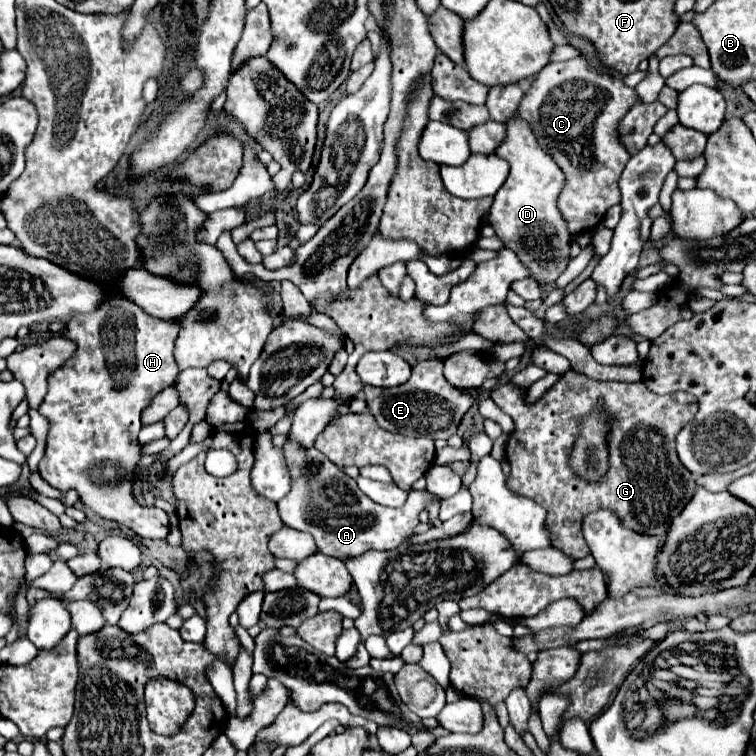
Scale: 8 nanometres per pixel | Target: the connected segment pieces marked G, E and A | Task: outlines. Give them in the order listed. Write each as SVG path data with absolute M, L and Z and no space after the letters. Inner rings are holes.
M563 374L561 380L557 380L537 402L527 404L527 392L521 390L519 386L507 382L501 384L497 390L491 394L493 402L513 418L513 432L507 438L505 446L505 460L511 466L511 474L507 478L507 488L519 496L531 498L537 504L541 504L547 510L547 520L545 526L551 534L551 546L561 550L573 560L589 556L589 546L585 544L581 526L583 526L583 516L589 512L609 508L615 512L615 516L621 520L621 524L633 532L647 534L647 536L663 536L667 528L671 526L673 518L681 514L685 504L693 498L693 492L697 488L693 474L687 472L687 468L681 464L677 452L675 452L675 436L679 430L691 422L699 410L697 400L693 394L687 392L677 392L669 396L659 396L651 392L643 382L601 382L593 380L585 374ZM603 398L605 406L601 406L601 414L611 418L611 428L607 430L605 442L609 450L609 460L607 460L607 472L601 476L599 482L587 482L581 480L569 466L569 454L573 452L573 444L581 434L581 418L593 412L597 408L597 400Z
M423 360L413 366L411 378L395 388L377 388L365 386L365 400L369 412L375 416L379 426L389 432L405 434L405 436L429 436L449 440L467 414L467 410L477 400L477 390L463 390L449 384L443 376L443 360Z
M287 438L283 444L283 452L285 452L287 470L291 474L291 492L277 502L279 516L285 526L301 530L301 532L309 532L313 536L319 552L323 552L327 556L335 556L335 558L343 560L343 558L351 558L351 556L361 556L367 550L393 550L399 544L403 544L407 536L413 534L413 528L419 524L417 516L421 510L425 510L427 502L441 500L439 496L435 496L431 492L411 492L405 506L385 508L385 506L379 506L373 500L369 500L359 490L359 486L353 478L349 478L331 460L321 456L321 452L317 452L315 448L303 448L299 442L291 442L291 438Z

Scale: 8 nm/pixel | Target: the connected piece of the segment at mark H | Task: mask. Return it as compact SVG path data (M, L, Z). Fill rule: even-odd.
M111 298L93 314L73 316L63 338L73 340L77 344L77 350L61 368L49 374L49 388L43 404L39 406L39 412L49 420L47 448L43 460L39 462L41 478L61 492L75 490L81 504L91 508L97 516L119 522L143 538L167 538L167 514L159 508L139 506L131 496L131 488L103 488L103 484L117 486L121 482L133 482L135 474L139 472L139 460L143 456L141 444L137 440L143 426L141 412L161 390L171 386L177 378L177 366L173 364L173 344L177 332L179 328L175 322L153 318L125 298ZM109 320L127 320L123 322L123 326L127 328L107 328Z

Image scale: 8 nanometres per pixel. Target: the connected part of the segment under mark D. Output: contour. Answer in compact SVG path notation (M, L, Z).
M517 112L505 122L505 130L505 140L495 148L495 156L507 160L511 164L511 172L495 194L489 210L489 224L503 240L505 248L517 252L519 260L529 264L533 270L533 280L539 284L553 282L569 264L571 236L565 232L565 222L557 212L557 194L563 188L565 176L553 158L543 152L535 140L535 134L531 132L531 126Z

